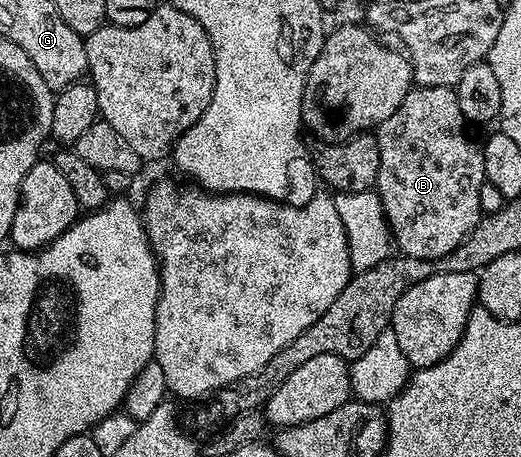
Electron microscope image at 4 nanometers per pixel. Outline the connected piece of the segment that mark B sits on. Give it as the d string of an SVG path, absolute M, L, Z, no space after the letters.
M414 86L403 98L399 110L377 125L379 142L379 174L375 191L382 202L384 223L389 223L392 243L398 253L411 258L437 260L463 243L471 230L481 221L479 190L485 185L481 148L465 133L467 121L459 110L459 98L453 88L443 86Z

